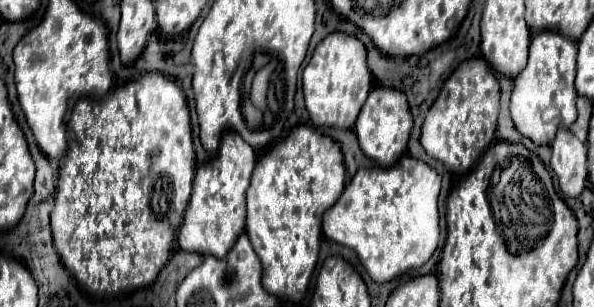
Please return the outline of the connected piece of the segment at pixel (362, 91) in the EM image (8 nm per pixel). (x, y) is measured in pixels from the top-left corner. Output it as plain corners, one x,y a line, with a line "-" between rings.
334,31
324,37
310,63
302,71
302,91
306,109
314,125
330,125
338,129
354,127
354,121
372,89
372,73
366,63
366,47
360,39
348,33

